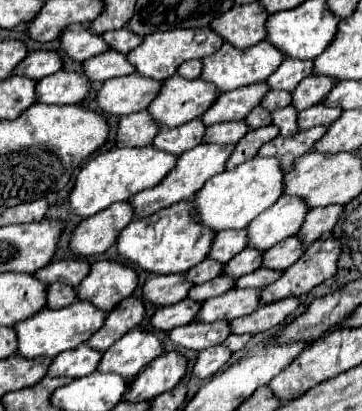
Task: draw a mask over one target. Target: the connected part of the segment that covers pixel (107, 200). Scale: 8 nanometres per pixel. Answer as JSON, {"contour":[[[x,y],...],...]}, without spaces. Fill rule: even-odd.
{"contour":[[[154,146],[144,148],[114,148],[110,152],[98,154],[86,162],[76,178],[76,186],[70,194],[70,210],[80,214],[82,218],[94,216],[96,212],[108,208],[114,202],[124,202],[134,194],[152,188],[166,178],[176,166],[178,156],[158,150]]]}

